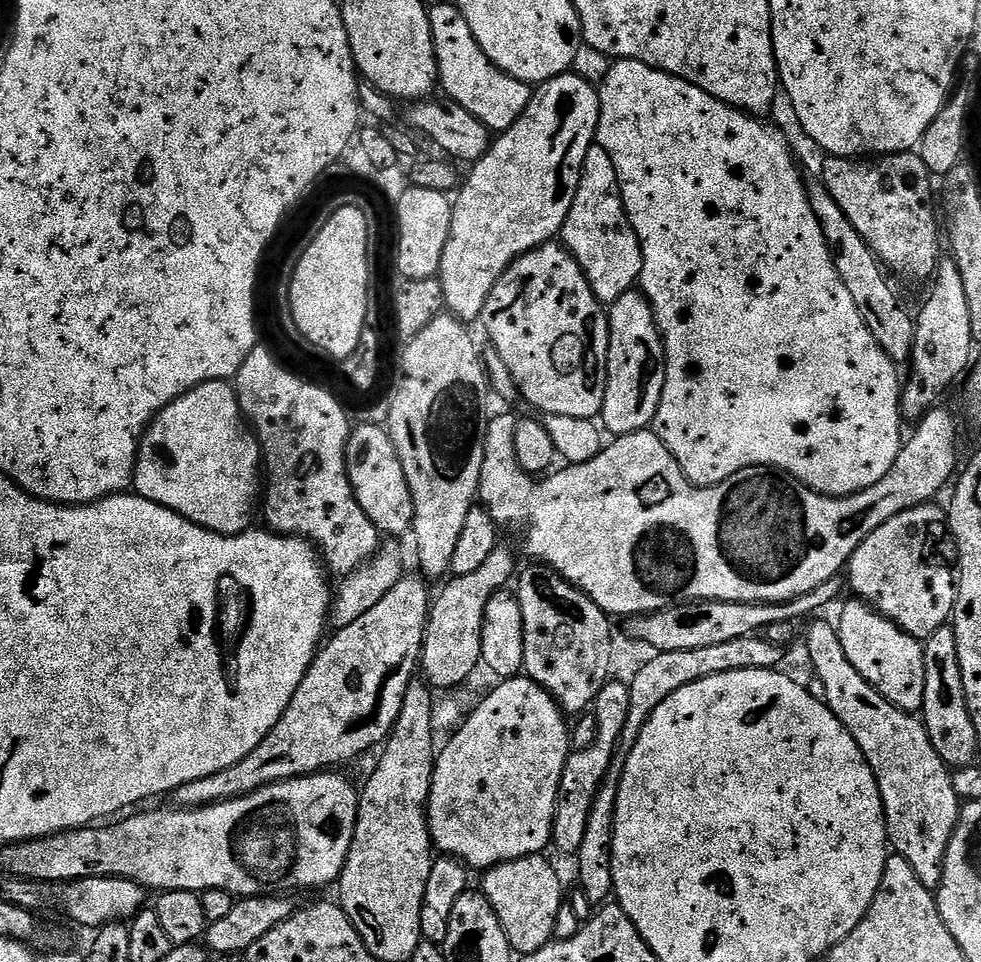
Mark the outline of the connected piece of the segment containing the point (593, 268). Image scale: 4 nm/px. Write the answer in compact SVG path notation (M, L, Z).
M599 142L593 143L586 154L578 190L564 223L562 243L586 274L590 290L594 290L601 304L610 306L637 287L642 274L642 250L620 197L614 162L610 162L610 154Z

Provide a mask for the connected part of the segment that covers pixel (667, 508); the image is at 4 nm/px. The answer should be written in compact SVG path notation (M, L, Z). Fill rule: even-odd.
M937 406L926 415L919 417L916 429L912 437L903 441L898 458L894 466L874 486L870 486L861 492L855 492L849 496L823 496L808 488L801 480L795 480L788 472L781 472L771 466L749 466L740 468L738 474L726 478L717 484L711 484L709 488L701 488L689 482L684 477L684 471L678 466L674 454L666 450L666 446L659 440L656 433L651 430L617 436L611 442L605 443L600 453L588 462L581 464L568 464L561 472L553 471L543 478L533 478L529 473L518 466L518 458L514 454L514 430L516 429L517 413L500 412L496 417L489 419L484 425L484 457L482 458L482 474L480 475L479 503L489 512L497 525L517 524L524 528L524 548L533 557L533 561L546 564L563 578L569 580L573 586L580 588L593 602L609 617L621 618L636 617L645 613L666 610L678 604L690 604L701 600L721 600L732 603L782 603L798 598L800 595L810 594L818 590L822 585L841 575L848 567L848 559L858 550L858 546L882 522L894 518L894 514L902 514L906 510L916 508L920 504L926 504L937 499L936 495L943 490L953 479L956 468L956 420L944 409Z

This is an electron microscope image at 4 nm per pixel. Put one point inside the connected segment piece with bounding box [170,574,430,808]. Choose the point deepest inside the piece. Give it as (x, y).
(349, 700)

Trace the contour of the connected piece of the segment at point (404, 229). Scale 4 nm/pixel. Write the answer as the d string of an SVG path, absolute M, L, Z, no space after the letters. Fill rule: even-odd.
M408 186L400 200L395 201L396 208L396 268L399 274L406 280L418 278L430 278L440 271L442 254L446 250L448 235L452 229L452 206L453 201L445 193L432 189L420 189Z

